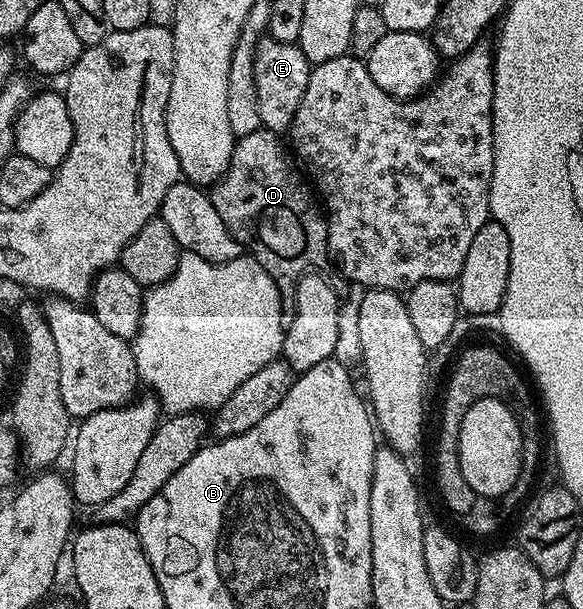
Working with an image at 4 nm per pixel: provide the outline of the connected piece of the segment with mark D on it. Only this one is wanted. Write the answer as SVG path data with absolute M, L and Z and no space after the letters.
M263 126L252 134L239 137L230 158L230 166L223 176L211 185L210 195L214 210L218 210L218 214L222 214L222 222L226 222L226 230L230 230L230 234L234 234L237 242L244 245L252 259L264 267L270 278L274 278L281 301L292 302L296 298L297 280L309 270L319 269L319 264L324 259L329 259L328 222L309 181L302 175L299 167L296 169L292 165L293 157L286 144L284 149L280 140L283 139L277 133Z

